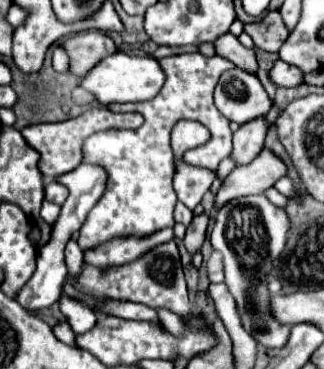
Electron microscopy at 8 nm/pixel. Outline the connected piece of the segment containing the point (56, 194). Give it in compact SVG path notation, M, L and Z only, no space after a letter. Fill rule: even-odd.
M49 182L47 186L45 186L45 196L51 200L51 202L57 202L59 206L65 202L65 196L69 194L69 190L63 186L63 184L59 184L59 182Z

